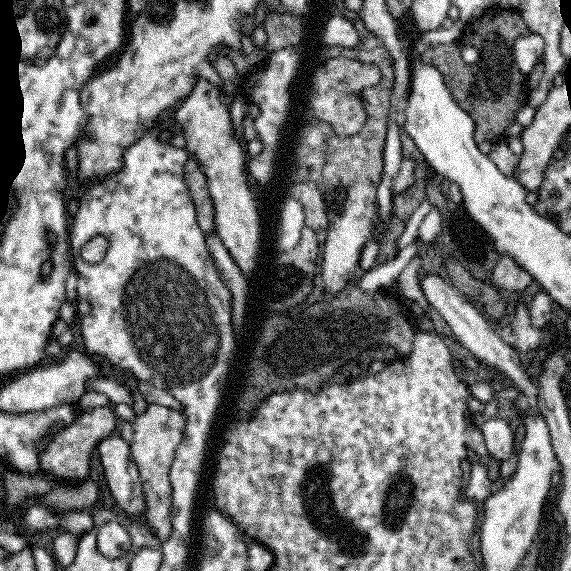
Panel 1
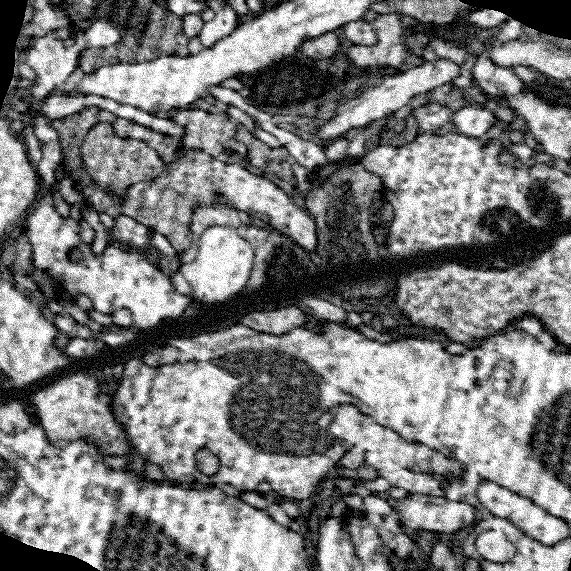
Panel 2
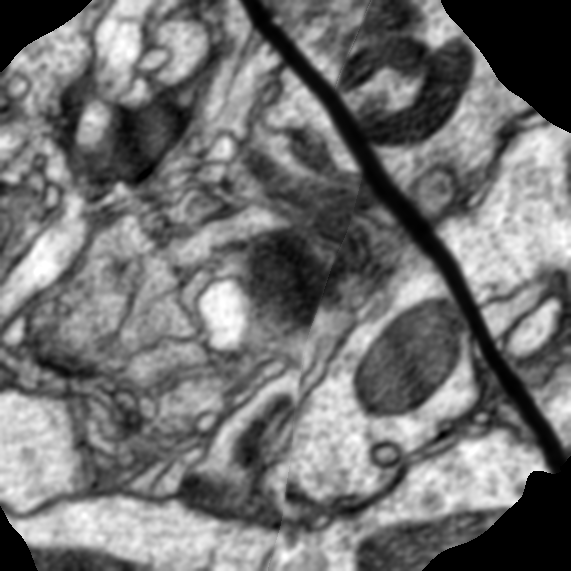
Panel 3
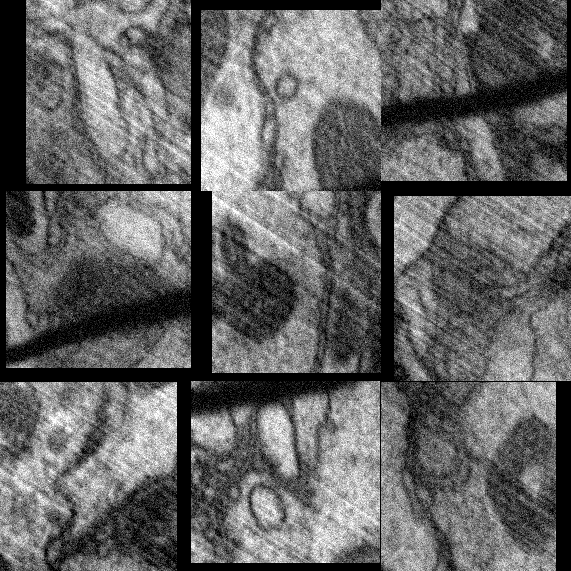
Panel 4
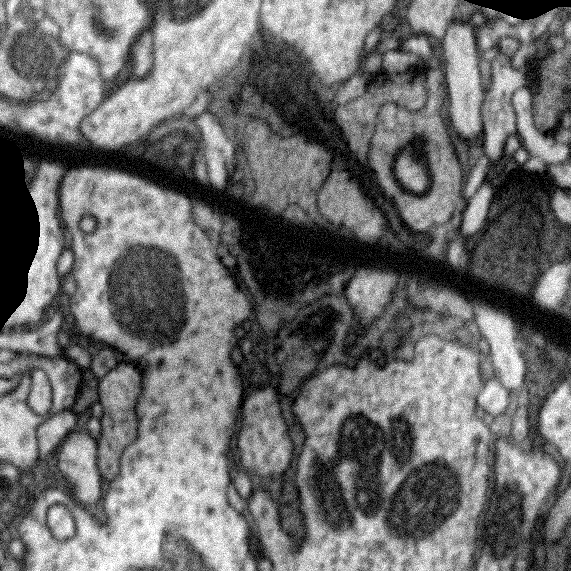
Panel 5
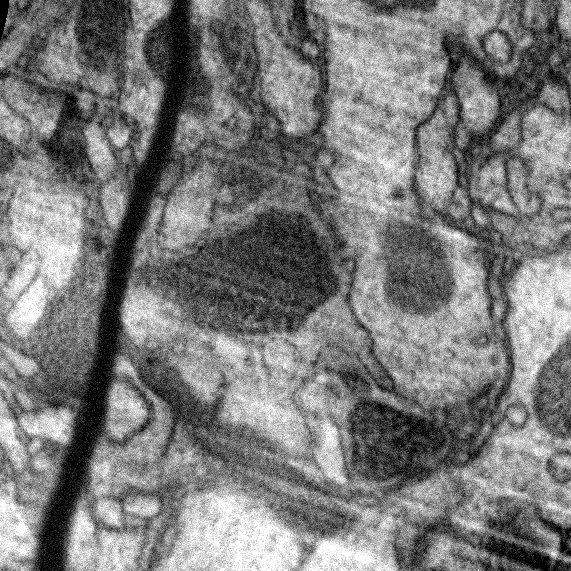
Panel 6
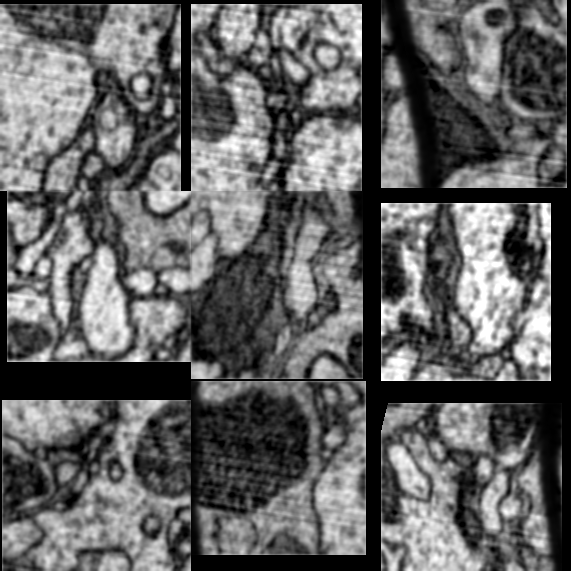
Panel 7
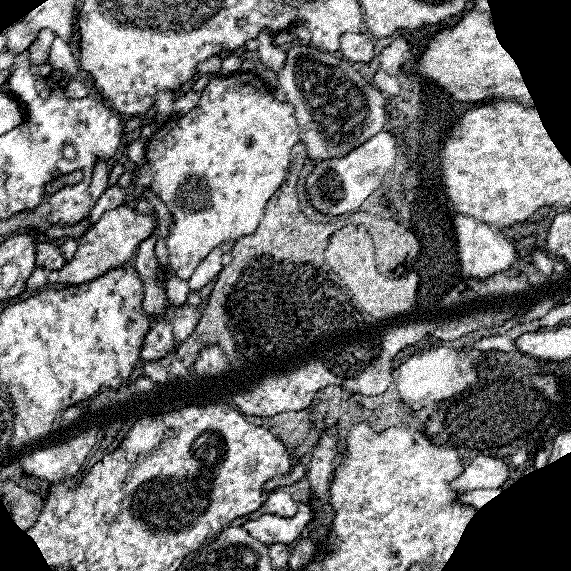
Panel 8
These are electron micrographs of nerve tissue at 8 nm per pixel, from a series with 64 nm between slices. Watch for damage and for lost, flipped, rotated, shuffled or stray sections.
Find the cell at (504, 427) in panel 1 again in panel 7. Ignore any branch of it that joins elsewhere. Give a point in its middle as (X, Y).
(509, 508)

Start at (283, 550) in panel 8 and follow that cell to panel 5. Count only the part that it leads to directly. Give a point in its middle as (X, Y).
(520, 426)

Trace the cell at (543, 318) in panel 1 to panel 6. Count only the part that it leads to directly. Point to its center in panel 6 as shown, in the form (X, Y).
(25, 270)

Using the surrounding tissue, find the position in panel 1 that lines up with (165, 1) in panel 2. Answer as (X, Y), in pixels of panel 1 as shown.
(521, 108)

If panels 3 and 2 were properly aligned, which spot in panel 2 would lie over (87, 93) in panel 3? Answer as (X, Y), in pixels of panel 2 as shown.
(290, 4)

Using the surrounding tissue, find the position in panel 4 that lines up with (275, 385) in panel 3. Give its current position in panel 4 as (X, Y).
(41, 232)

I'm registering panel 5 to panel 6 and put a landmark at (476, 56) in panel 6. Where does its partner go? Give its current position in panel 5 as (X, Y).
(81, 513)

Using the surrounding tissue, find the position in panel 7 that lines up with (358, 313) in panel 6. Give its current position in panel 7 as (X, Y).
(317, 504)

